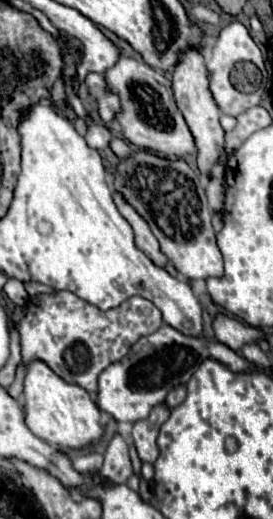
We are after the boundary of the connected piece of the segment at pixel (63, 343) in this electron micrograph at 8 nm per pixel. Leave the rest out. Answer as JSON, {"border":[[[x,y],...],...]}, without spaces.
{"border":[[[69,291],[39,295],[27,301],[25,317],[19,321],[23,367],[29,367],[33,361],[43,361],[63,381],[75,383],[95,397],[101,371],[121,361],[139,337],[151,335],[161,325],[163,319],[159,309],[143,297],[129,297],[123,305],[101,311]]]}

